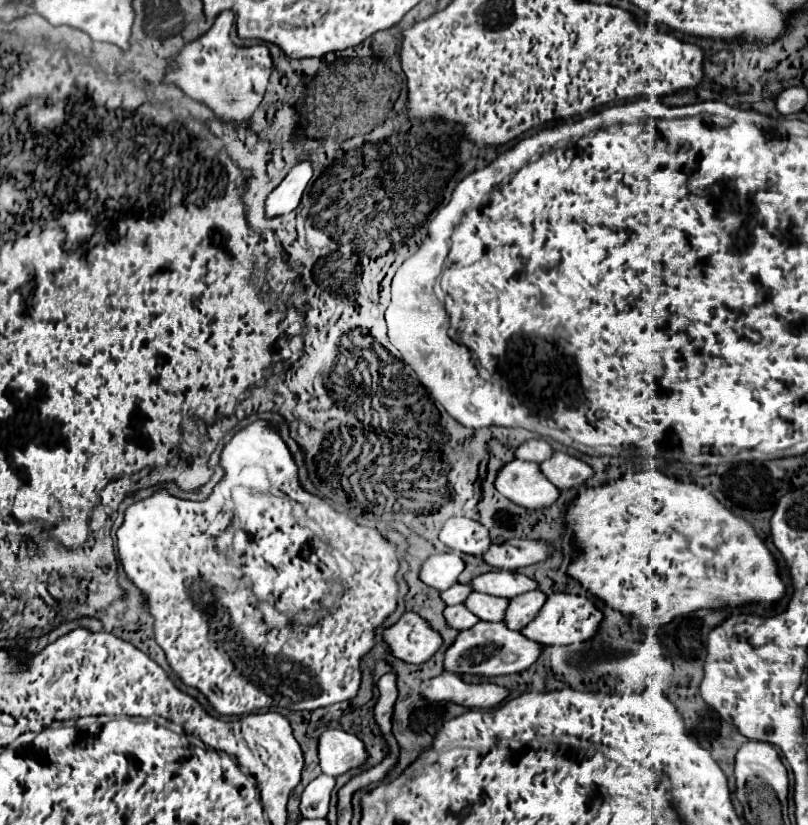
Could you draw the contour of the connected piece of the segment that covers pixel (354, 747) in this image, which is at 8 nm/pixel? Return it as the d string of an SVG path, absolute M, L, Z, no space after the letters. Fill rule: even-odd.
M326 730L318 742L320 768L328 776L340 776L366 762L366 750L358 736L344 730Z

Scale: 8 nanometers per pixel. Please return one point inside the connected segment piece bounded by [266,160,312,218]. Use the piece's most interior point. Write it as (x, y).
(284, 198)

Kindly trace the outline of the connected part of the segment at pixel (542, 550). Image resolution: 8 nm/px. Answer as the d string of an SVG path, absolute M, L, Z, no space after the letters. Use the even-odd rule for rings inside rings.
M510 540L504 544L492 544L480 558L496 570L518 570L528 564L544 560L550 552L546 542L536 540Z

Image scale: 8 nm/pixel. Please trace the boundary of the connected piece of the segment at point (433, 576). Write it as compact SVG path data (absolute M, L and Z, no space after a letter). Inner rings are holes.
M448 552L448 554L434 554L428 560L424 560L418 578L436 590L446 590L452 584L456 584L460 572L464 570L464 562L460 556Z

